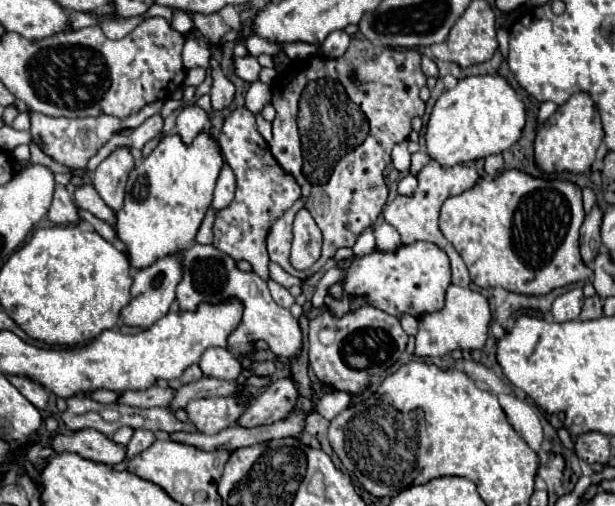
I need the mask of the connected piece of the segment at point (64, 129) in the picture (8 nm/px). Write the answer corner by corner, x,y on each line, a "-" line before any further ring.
156,100
148,106
144,106
136,116
130,116
130,118
114,118
114,116
98,116
98,118
76,118
76,120
70,120
70,118
50,118
50,116
44,116
44,114
38,114
38,112
32,112
28,110
30,114
30,134
32,134
32,142
38,144
44,154
48,154
50,158
54,158
56,162
68,166
68,168
74,168
74,170
82,170
86,166
86,162
110,140
110,136
120,130
120,128
138,128
144,120
148,120
150,116
158,114
162,108
162,102

